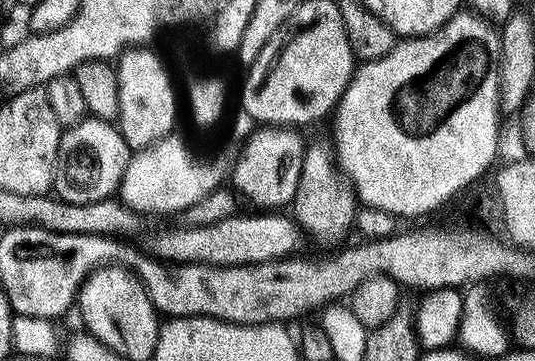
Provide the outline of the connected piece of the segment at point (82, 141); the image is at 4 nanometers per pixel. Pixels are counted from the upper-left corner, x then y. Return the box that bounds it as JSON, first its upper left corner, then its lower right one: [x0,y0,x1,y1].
[57,116,129,202]

